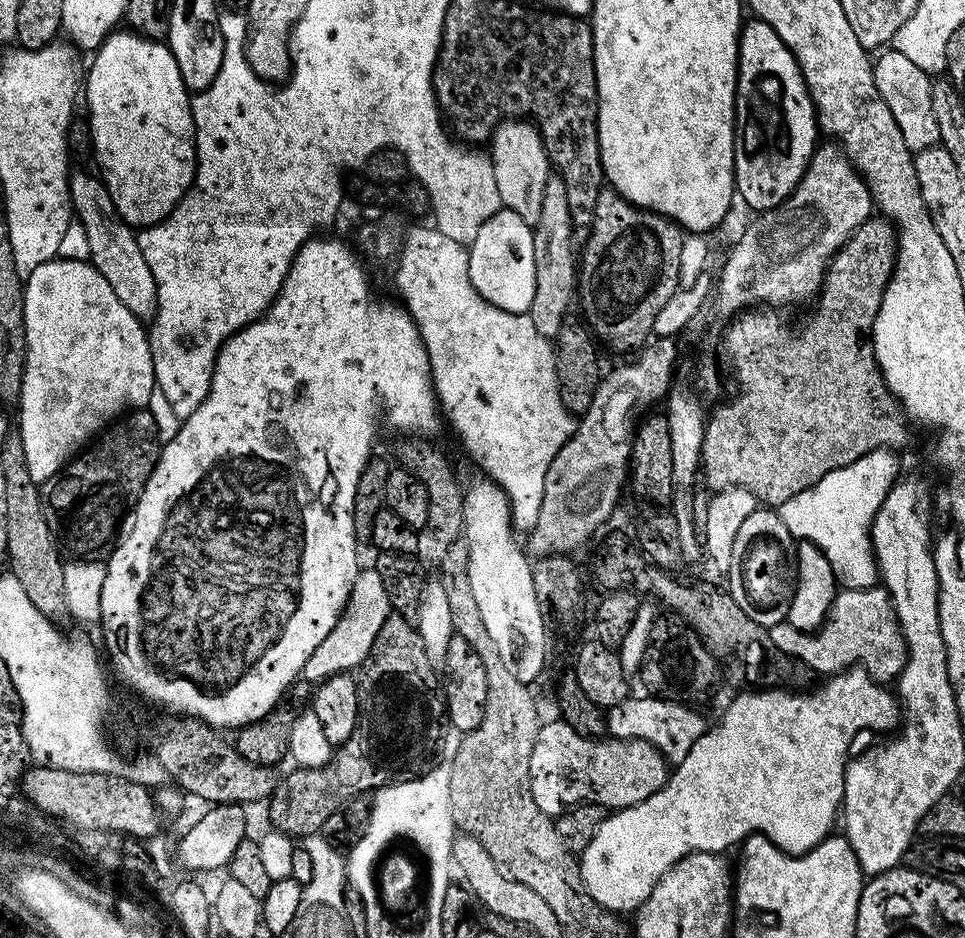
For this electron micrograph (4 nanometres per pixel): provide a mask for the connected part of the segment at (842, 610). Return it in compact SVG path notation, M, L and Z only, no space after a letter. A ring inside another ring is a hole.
M846 588L837 591L823 624L815 632L803 632L787 622L768 629L778 650L806 662L813 673L835 674L859 666L881 682L895 681L908 661L908 647L887 588Z

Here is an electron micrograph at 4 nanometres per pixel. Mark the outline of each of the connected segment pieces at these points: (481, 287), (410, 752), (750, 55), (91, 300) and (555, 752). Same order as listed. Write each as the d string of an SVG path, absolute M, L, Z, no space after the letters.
M501 207L494 218L486 218L478 238L468 248L468 277L480 297L503 312L527 313L534 299L535 268L533 225Z
M395 614L382 622L370 654L358 669L356 693L358 694L358 718L354 734L344 744L333 751L332 760L317 768L293 767L289 776L280 776L267 801L268 820L277 832L285 832L293 838L315 836L320 831L322 822L334 814L354 796L371 793L388 784L401 784L425 776L437 763L436 747L440 744L440 720L442 724L442 700L432 693L431 680L436 672L426 658L426 647L417 632L413 621Z
M752 18L740 30L740 49L736 59L736 163L735 191L749 204L753 213L771 212L798 186L808 169L813 152L818 147L816 108L808 93L806 82L800 73L794 54L774 34L774 26L765 20Z
M59 258L46 261L29 274L24 286L24 337L28 343L28 357L24 367L24 381L22 382L22 394L18 405L20 412L20 425L18 431L22 438L22 446L26 450L26 466L30 469L30 478L38 485L45 484L51 476L56 475L69 460L73 459L95 437L104 431L105 427L117 418L125 415L129 410L140 410L151 398L152 392L157 391L156 375L154 374L154 362L152 361L152 346L149 333L145 325L122 302L118 302L118 294L110 290L106 278L98 274L98 270L88 260L62 260Z
M559 718L541 723L534 750L530 754L530 790L538 810L550 817L562 815L565 808L574 804L601 804L606 810L619 810L641 804L667 782L670 775L669 761L653 744L644 740L617 740L615 738L593 738L578 734Z

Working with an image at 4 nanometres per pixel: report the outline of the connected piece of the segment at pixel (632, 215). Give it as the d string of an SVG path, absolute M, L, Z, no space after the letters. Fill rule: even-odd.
M605 186L598 194L598 206L594 206L592 227L586 236L584 257L578 260L578 302L580 298L583 323L603 347L605 344L616 352L635 353L649 343L658 310L680 287L678 258L685 233L676 221L639 208Z

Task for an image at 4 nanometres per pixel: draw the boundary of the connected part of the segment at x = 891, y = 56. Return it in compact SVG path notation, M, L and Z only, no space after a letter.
M884 50L875 57L872 73L878 86L878 94L890 106L890 114L894 114L894 122L898 122L898 130L902 130L902 138L906 138L906 146L914 154L937 147L938 118L934 116L932 105L932 80L929 73L923 72L906 54L898 54L895 50Z

